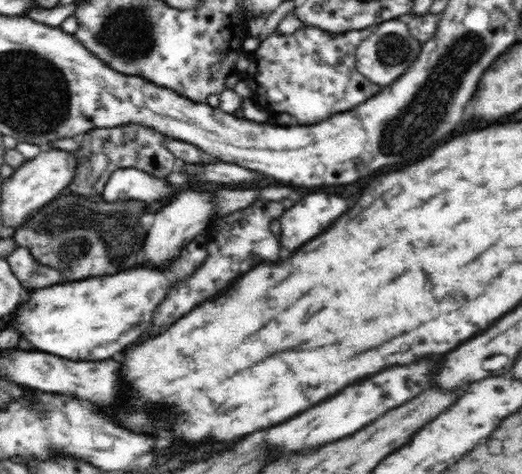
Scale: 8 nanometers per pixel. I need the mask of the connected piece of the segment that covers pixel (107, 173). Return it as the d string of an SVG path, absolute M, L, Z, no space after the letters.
M128 123L110 128L93 128L80 137L80 146L73 152L73 179L67 186L76 194L101 196L103 185L116 169L138 169L161 179L176 170L176 157L166 147L166 135L146 124Z

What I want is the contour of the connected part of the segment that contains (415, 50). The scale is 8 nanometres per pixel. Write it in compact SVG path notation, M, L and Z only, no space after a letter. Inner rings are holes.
M391 18L372 28L366 40L357 48L357 71L361 72L368 80L382 88L392 84L406 69L418 58L423 42L410 34L408 24L404 18Z

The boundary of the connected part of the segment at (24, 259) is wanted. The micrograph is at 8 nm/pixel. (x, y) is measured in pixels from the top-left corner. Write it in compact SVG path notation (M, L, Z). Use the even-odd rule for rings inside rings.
M18 247L7 256L12 273L26 290L46 288L63 282L63 272L34 260L30 249Z

